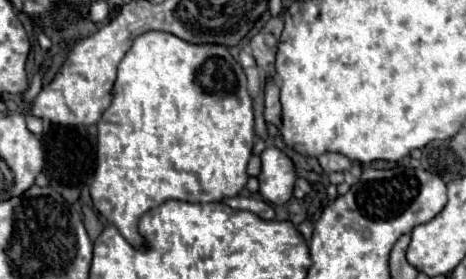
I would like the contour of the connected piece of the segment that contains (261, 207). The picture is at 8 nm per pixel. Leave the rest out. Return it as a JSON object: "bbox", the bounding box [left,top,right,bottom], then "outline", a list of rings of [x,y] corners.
{"bbox":[223,195,275,219],"outline":[[[237,195],[237,197],[231,197],[231,199],[223,199],[223,201],[225,201],[231,209],[251,211],[251,213],[263,217],[263,219],[275,219],[273,207],[271,207],[267,201],[259,199],[259,197],[241,197],[241,195]]]}

